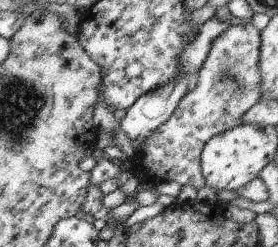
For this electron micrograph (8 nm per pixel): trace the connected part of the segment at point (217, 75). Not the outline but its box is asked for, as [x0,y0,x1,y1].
[130,23,260,190]

